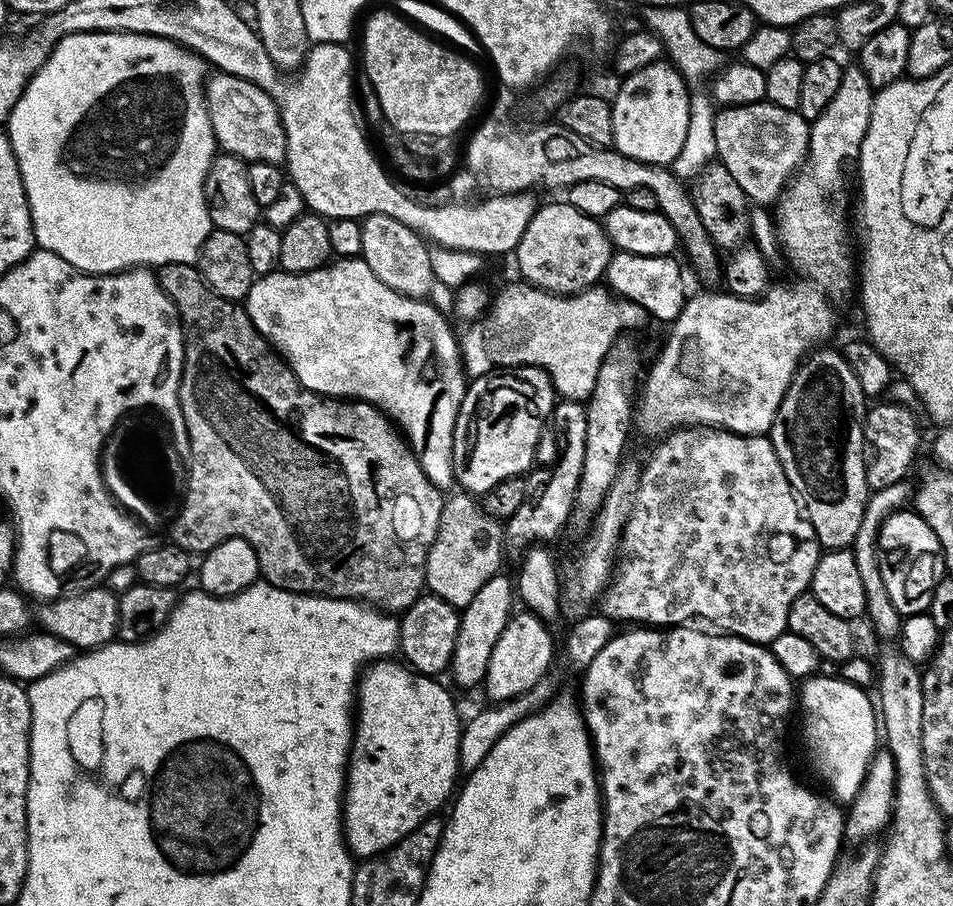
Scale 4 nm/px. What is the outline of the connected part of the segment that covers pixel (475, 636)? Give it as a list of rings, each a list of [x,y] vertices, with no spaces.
[[[498,574],[474,594],[474,598],[460,612],[458,626],[458,642],[454,642],[454,654],[450,665],[450,677],[460,688],[479,689],[486,678],[486,666],[490,666],[490,654],[502,630],[506,630],[506,622],[513,611],[514,580],[510,575]]]

